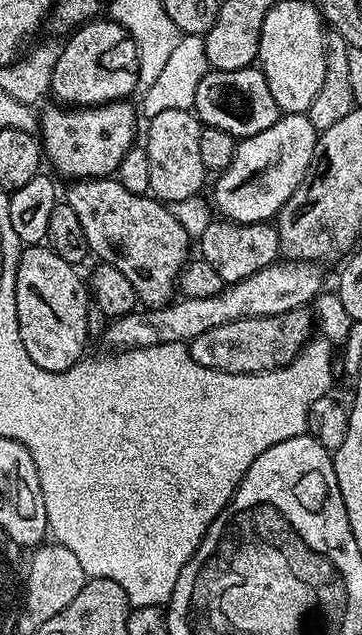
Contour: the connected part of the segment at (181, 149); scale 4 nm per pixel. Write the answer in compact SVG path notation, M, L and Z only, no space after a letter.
M169 109L150 117L148 124L150 124L150 128L146 131L144 146L148 153L148 162L152 172L150 191L153 198L169 205L172 202L180 202L197 196L202 191L200 189L205 185L206 178L208 178L204 160L200 157L200 133L203 124L198 116L194 114L193 110Z

